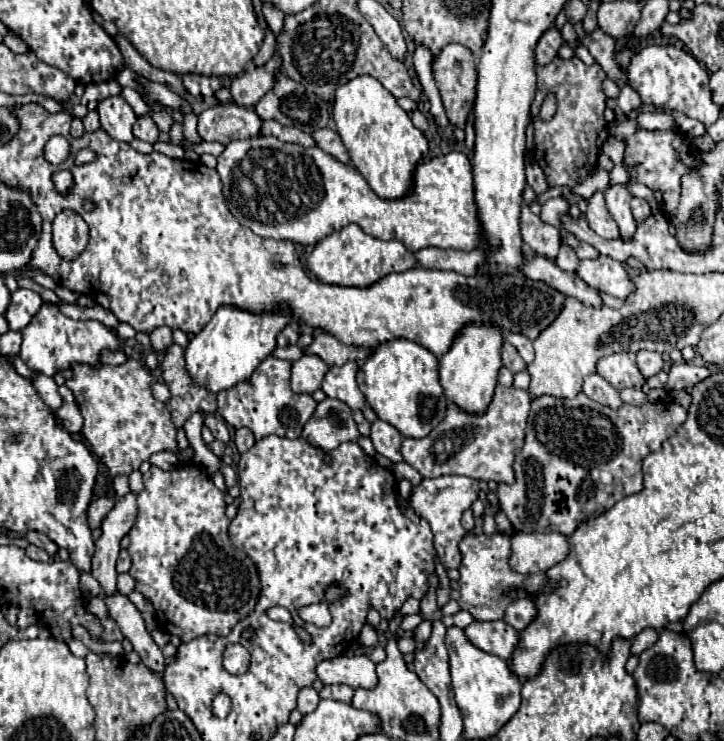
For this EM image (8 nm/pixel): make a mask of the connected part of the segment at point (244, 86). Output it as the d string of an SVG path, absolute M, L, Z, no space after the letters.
M272 56L272 60L268 60L264 66L246 70L242 76L234 78L230 84L232 100L238 106L254 108L258 100L274 86L274 74L278 72L278 66L280 66L280 60Z

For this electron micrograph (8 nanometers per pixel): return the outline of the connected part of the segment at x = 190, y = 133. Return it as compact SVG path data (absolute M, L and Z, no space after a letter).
M194 112L184 114L184 122L182 122L182 126L184 126L184 136L186 136L188 140L192 140L192 142L200 142L198 132L196 132L196 114L194 114Z

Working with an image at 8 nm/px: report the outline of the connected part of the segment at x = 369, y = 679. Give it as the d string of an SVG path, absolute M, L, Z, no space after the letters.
M358 654L352 658L336 656L324 660L316 668L318 678L324 684L346 684L350 688L374 688L378 684L376 666L366 654Z

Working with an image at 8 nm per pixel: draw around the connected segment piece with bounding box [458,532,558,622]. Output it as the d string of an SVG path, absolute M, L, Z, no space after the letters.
M466 534L462 542L458 544L462 562L458 566L460 572L460 608L470 612L474 620L478 622L494 622L502 620L508 604L512 604L518 598L530 598L534 600L540 592L554 592L558 584L550 584L546 572L536 574L518 574L510 568L510 536L506 534Z

